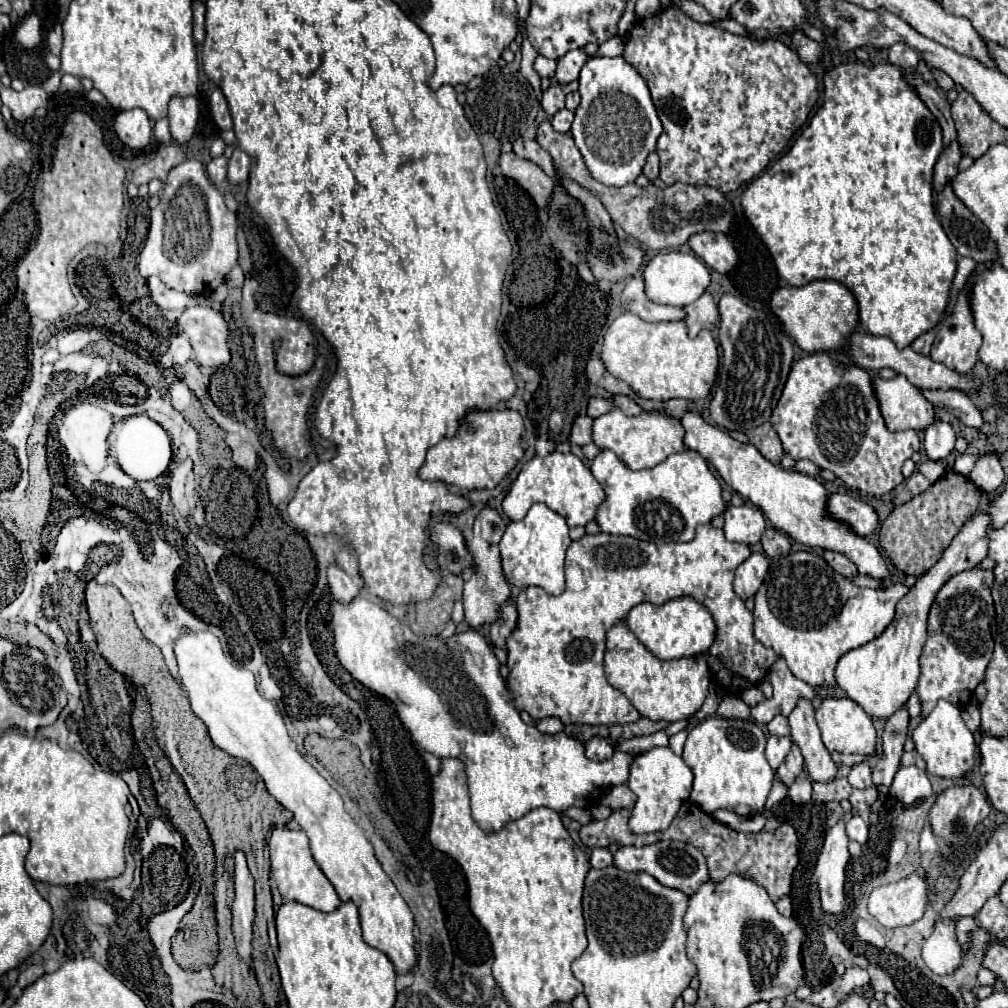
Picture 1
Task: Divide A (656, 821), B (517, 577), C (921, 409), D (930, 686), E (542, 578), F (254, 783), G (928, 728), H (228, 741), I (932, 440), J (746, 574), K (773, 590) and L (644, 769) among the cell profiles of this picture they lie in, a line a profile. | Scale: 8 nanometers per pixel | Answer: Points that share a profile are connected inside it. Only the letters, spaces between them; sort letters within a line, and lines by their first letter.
A L
B E
C
D
F
G
H
I
J
K

